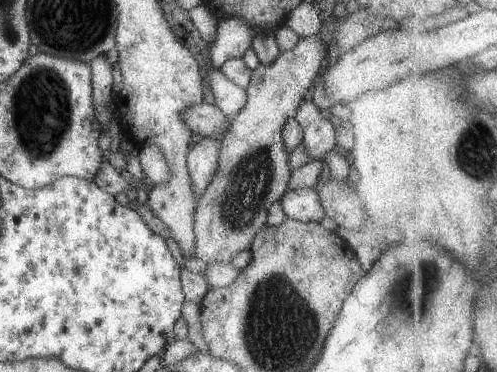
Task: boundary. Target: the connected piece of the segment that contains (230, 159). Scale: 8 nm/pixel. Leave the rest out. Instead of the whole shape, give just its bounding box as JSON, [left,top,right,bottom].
[193,33,327,265]

